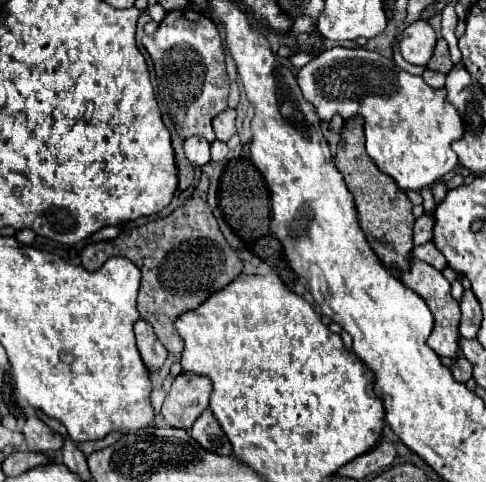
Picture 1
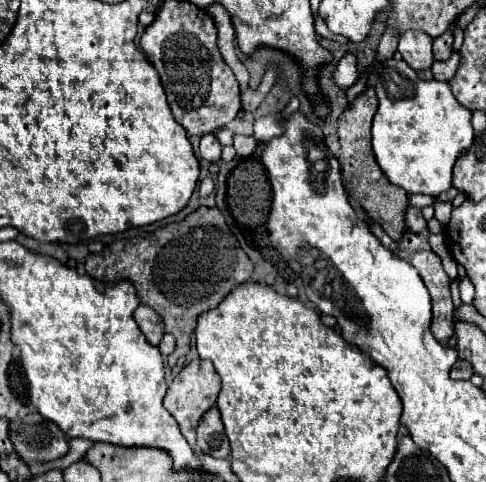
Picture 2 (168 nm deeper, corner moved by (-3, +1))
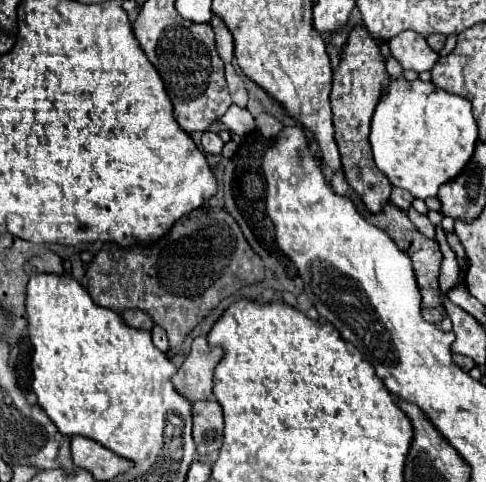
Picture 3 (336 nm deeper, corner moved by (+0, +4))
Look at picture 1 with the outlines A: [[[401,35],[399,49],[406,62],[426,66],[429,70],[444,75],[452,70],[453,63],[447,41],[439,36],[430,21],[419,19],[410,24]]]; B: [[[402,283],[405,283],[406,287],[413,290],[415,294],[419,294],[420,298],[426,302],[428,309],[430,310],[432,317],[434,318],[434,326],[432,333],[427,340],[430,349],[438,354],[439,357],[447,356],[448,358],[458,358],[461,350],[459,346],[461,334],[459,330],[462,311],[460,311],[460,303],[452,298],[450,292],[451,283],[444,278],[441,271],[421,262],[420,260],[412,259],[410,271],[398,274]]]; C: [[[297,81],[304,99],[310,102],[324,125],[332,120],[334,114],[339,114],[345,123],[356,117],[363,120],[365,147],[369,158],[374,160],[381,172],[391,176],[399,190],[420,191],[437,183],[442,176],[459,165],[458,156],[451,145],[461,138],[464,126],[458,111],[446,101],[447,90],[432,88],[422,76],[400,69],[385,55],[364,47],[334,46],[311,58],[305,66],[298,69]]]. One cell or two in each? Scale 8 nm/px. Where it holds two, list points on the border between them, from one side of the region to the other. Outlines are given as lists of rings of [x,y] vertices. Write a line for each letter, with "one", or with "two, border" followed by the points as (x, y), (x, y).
A: two, border (439, 36), (433, 47), (432, 55), (427, 61), (427, 65)
B: one
C: one

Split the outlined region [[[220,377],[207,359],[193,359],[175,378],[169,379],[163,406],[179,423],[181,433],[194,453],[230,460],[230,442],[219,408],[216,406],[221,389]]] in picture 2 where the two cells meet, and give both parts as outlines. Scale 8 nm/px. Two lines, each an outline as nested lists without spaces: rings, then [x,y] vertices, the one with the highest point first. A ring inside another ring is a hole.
[[[199,357],[185,365],[175,378],[169,379],[163,406],[179,423],[181,433],[190,447],[192,447],[194,453],[202,454],[201,448],[196,443],[198,421],[201,420],[201,416],[209,408],[216,406],[221,386],[220,377],[215,368],[213,368],[212,362],[207,359],[200,359]]]
[[[217,406],[209,408],[198,421],[196,443],[202,454],[230,460],[230,442]]]

